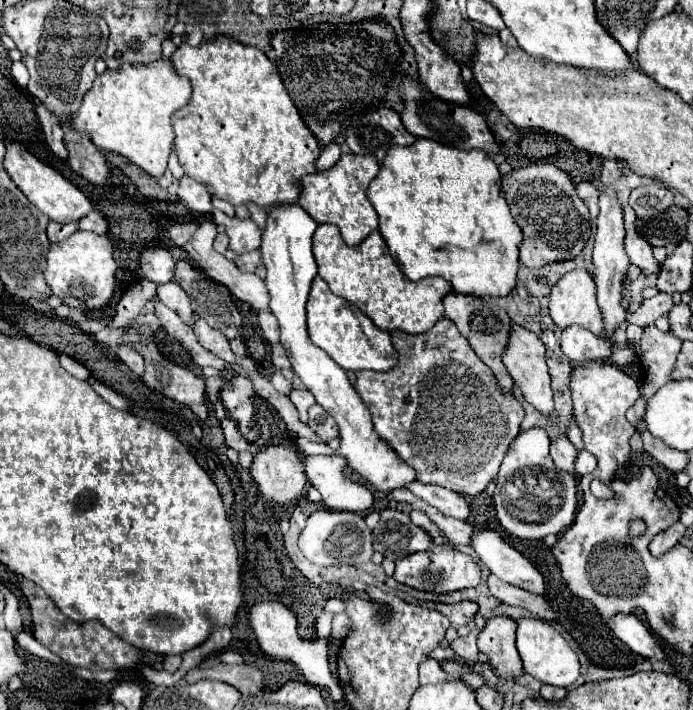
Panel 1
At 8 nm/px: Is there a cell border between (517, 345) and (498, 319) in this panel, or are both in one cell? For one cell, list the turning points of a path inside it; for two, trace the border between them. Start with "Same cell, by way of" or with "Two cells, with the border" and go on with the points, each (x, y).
Two cells, with the border (512, 323), (510, 337), (502, 354), (502, 362), (508, 369), (510, 376), (514, 379), (515, 384)

